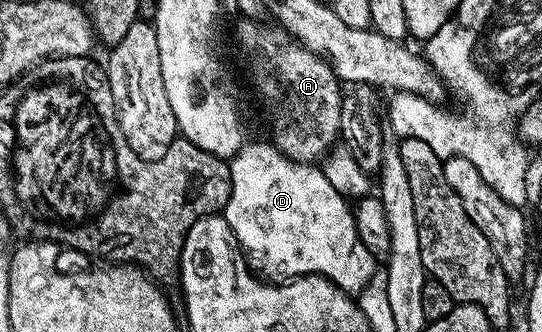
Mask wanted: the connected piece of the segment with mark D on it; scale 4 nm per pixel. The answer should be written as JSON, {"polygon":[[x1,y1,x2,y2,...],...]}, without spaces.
{"polygon":[[244,144,239,154,230,162,229,185,235,190,231,193,231,201,237,205,251,205,251,217,259,217,259,225,263,225,263,249,267,249,267,257,271,257,271,269,275,269,275,279,294,279,308,273,318,273,328,277,339,289,348,295,358,295,369,283,370,277,377,268,377,258,361,243,355,226,356,214,347,206,348,198,333,187,331,177,315,169,314,164,299,164,288,161,274,145]]}

